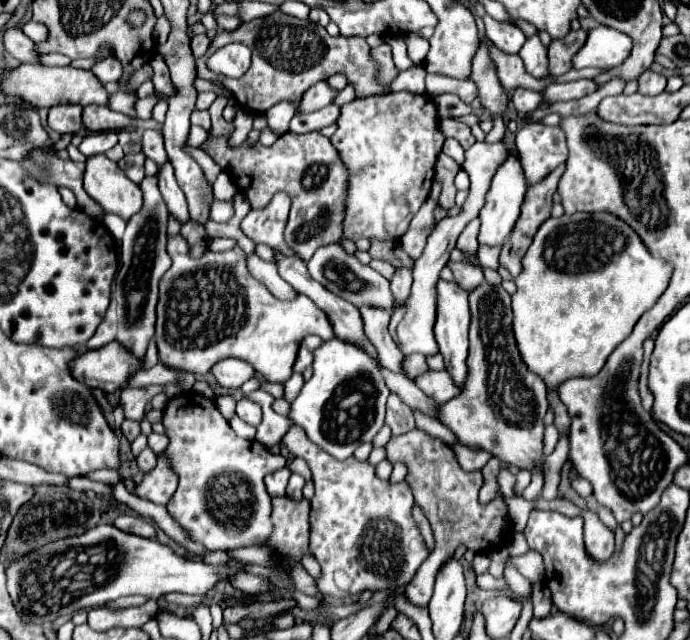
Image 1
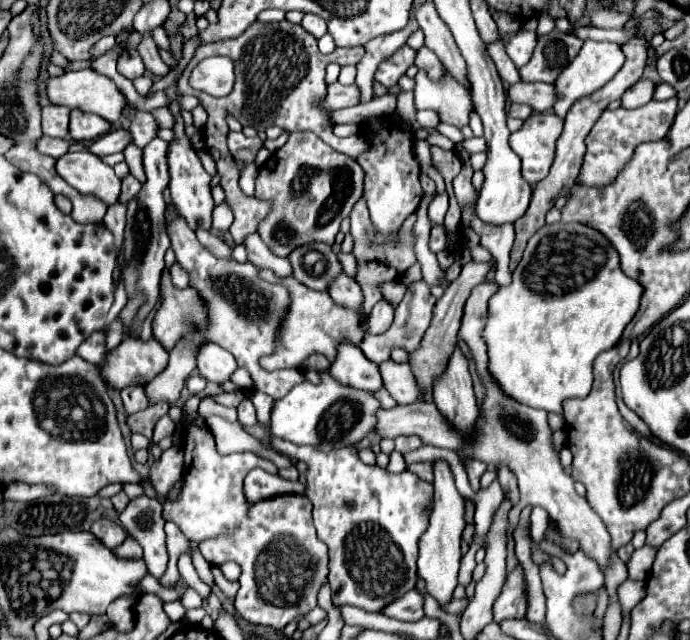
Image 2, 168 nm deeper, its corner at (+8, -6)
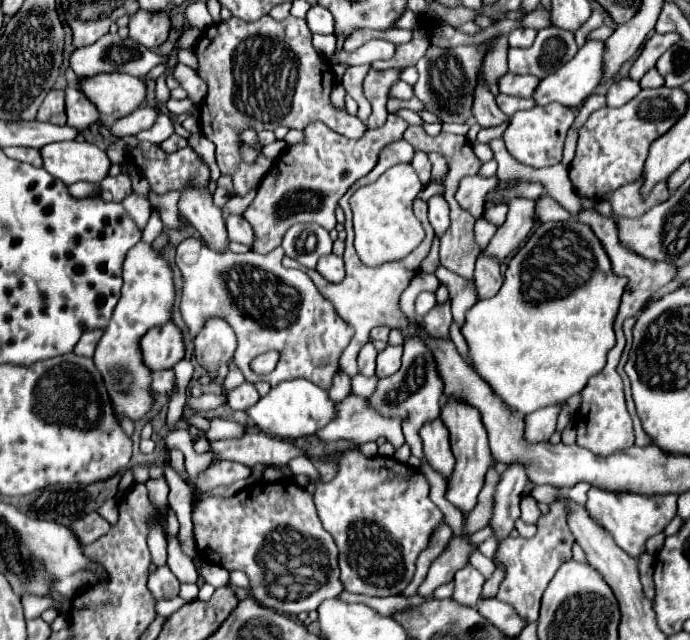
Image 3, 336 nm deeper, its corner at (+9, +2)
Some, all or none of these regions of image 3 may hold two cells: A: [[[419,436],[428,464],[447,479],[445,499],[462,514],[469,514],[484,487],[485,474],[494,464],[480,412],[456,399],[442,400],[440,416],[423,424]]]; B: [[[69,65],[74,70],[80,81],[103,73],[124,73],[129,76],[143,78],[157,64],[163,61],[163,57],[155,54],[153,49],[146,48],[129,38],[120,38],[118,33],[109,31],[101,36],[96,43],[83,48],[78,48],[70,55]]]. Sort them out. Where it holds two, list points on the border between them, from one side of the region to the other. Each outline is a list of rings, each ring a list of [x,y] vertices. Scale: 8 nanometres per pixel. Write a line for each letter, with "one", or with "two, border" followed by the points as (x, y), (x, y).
A: two, border (439, 416), (448, 430), (450, 449), (454, 459), (448, 478)
B: one

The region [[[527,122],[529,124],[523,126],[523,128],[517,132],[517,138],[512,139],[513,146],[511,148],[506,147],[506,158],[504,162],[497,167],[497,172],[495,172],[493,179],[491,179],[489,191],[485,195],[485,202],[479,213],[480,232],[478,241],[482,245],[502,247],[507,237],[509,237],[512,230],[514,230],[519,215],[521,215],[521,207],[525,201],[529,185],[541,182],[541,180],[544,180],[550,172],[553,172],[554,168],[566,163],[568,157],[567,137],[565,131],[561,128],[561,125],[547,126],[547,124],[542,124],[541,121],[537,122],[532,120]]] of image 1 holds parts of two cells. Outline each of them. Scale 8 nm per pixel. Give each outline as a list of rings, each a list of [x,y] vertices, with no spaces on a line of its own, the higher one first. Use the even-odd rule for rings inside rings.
[[[527,121],[529,124],[523,126],[517,132],[517,138],[512,139],[513,145],[517,147],[521,157],[525,179],[530,185],[537,184],[544,180],[554,168],[566,163],[568,157],[567,137],[561,125],[548,125],[542,124],[541,121]]]
[[[515,145],[511,148],[506,147],[506,158],[504,162],[497,167],[497,172],[495,172],[493,179],[491,179],[489,191],[485,195],[485,202],[479,213],[480,232],[478,241],[480,244],[491,247],[502,247],[507,237],[509,237],[512,230],[514,230],[519,215],[521,215],[521,207],[525,201],[529,185],[527,179],[525,179],[525,173],[517,147],[515,147]]]

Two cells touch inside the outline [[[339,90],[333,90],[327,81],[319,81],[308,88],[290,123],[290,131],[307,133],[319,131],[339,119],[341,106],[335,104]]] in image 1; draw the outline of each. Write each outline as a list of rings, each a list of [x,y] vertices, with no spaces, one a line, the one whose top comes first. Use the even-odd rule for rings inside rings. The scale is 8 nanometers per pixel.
[[[319,81],[313,85],[313,87],[308,88],[305,92],[304,97],[302,97],[300,106],[296,109],[296,113],[308,114],[321,108],[326,108],[326,106],[332,105],[337,97],[339,90],[333,90],[327,81]]]
[[[332,103],[332,105],[312,113],[296,113],[290,123],[290,131],[296,133],[319,131],[339,119],[341,108],[338,104]]]

